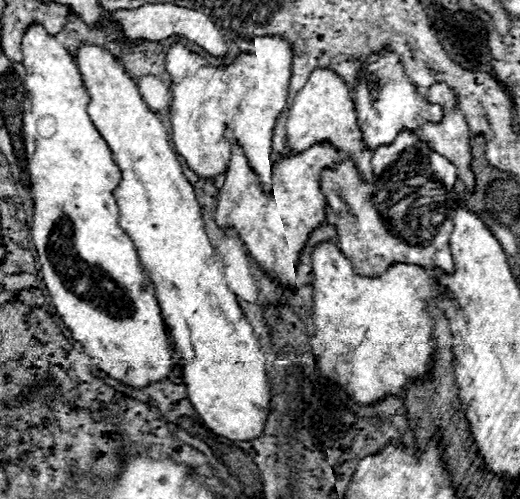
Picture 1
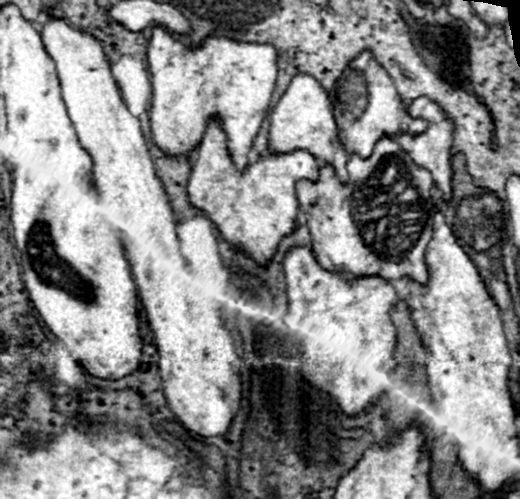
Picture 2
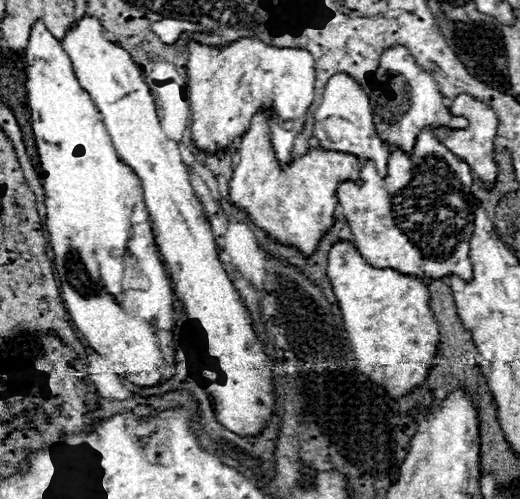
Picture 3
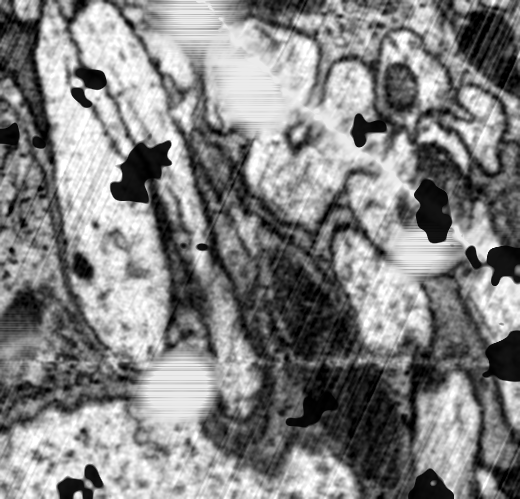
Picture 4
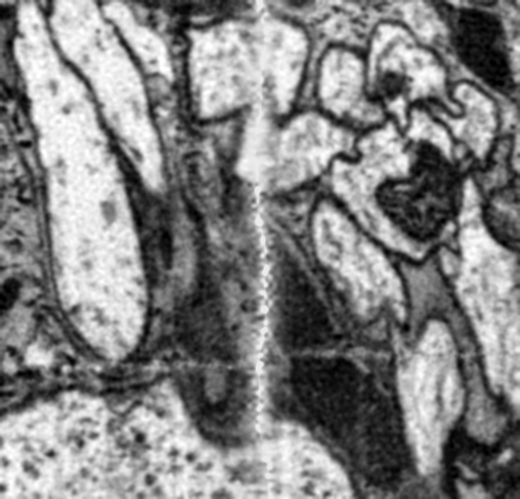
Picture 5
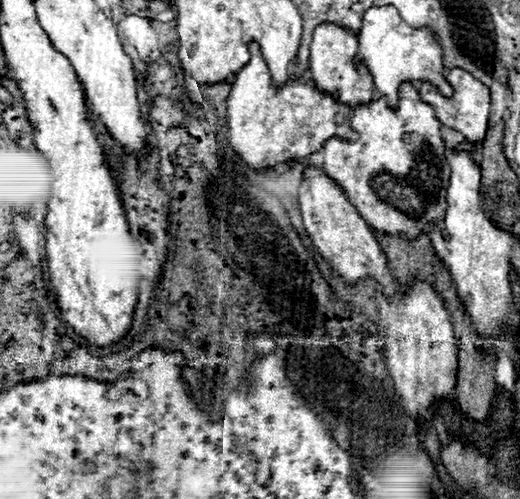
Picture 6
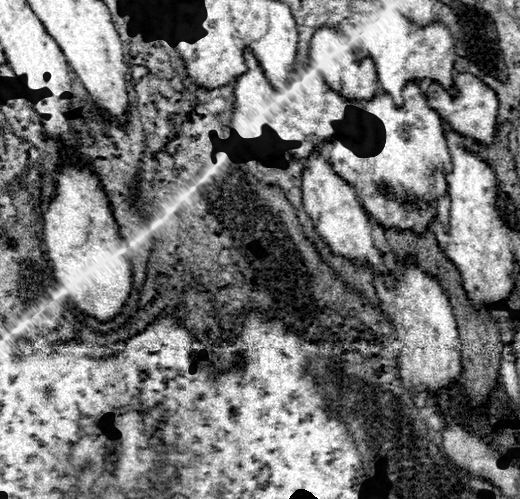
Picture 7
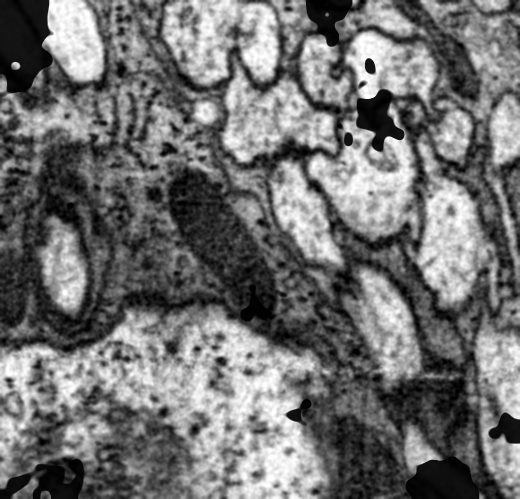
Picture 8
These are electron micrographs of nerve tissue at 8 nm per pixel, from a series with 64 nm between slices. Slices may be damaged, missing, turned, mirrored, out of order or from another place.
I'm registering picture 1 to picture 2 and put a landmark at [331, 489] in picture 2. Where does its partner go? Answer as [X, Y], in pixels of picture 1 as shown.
[352, 468]

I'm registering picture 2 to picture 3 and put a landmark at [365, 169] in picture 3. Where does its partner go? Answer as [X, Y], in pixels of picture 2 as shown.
[325, 162]

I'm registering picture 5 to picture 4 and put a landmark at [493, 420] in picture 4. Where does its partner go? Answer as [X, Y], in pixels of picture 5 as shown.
[474, 410]

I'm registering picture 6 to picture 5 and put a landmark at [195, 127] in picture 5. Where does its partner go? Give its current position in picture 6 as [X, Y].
[188, 123]

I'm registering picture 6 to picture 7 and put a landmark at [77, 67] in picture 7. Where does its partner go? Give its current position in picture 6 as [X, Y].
[82, 73]

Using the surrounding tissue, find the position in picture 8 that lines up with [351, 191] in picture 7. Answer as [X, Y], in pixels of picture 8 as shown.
[323, 214]

